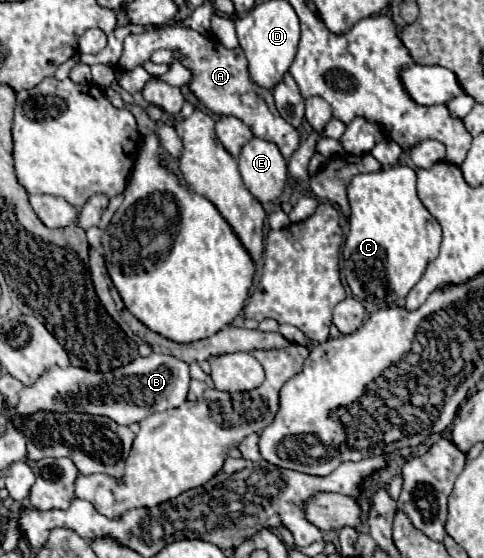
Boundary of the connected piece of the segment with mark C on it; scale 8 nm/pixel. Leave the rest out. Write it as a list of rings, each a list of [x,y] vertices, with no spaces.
[[[390,166],[374,174],[358,174],[348,184],[350,202],[350,236],[344,244],[344,278],[352,294],[362,302],[372,302],[378,306],[398,304],[412,286],[422,278],[426,266],[438,256],[442,230],[436,218],[424,208],[416,196],[416,172],[410,166]]]

